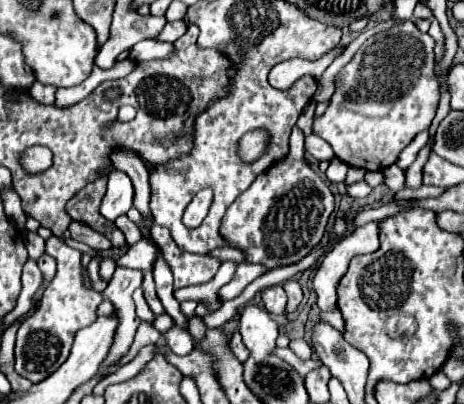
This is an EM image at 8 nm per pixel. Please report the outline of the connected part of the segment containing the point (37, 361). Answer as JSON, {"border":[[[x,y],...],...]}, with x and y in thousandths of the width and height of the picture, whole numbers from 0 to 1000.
{"border":[[[112,587],[99,597],[99,626],[121,641],[125,671],[95,715],[82,765],[39,809],[34,824],[34,918],[69,948],[112,928],[147,889],[164,819],[207,795],[207,765],[220,750],[216,725],[190,720],[177,705],[177,651],[168,616],[147,611],[129,587]]]}

